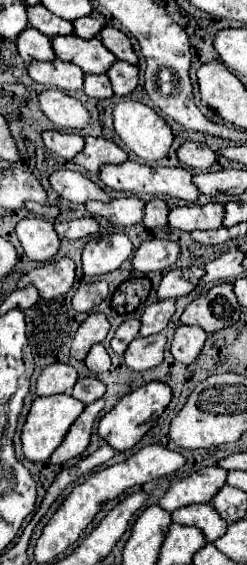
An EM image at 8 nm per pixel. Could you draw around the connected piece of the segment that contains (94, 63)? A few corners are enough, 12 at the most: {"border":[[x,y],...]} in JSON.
{"border":[[52,36],[60,60],[104,74],[116,60],[100,38]]}

